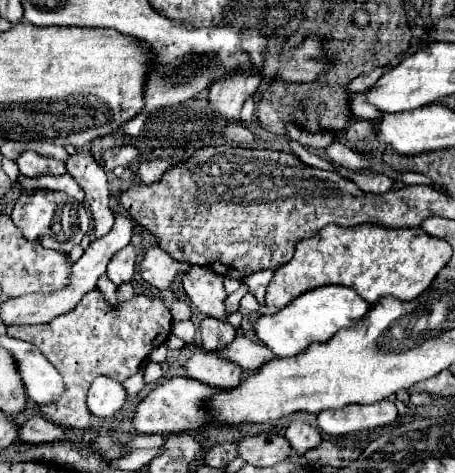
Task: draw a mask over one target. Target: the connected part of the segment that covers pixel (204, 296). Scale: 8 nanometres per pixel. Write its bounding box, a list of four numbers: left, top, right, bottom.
[182,268,226,320]

